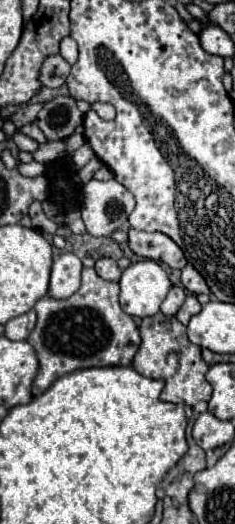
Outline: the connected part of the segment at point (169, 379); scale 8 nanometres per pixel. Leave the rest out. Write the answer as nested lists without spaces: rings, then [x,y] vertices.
[[[164,313],[144,317],[140,325],[140,335],[142,335],[142,343],[132,361],[132,367],[144,377],[166,381],[166,387],[160,395],[162,401],[184,403],[188,407],[194,407],[200,401],[210,401],[212,387],[204,379],[208,365],[202,361],[200,347],[190,343],[186,335],[186,327],[176,317],[166,317]]]

